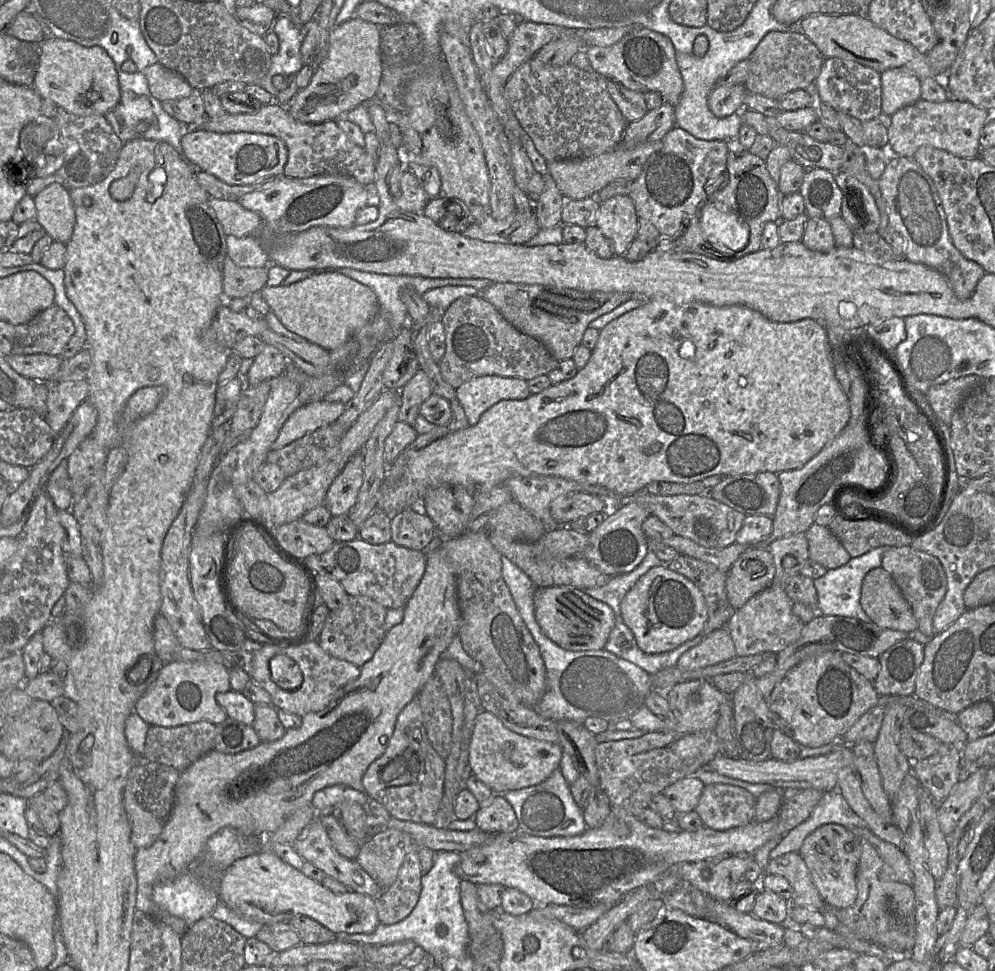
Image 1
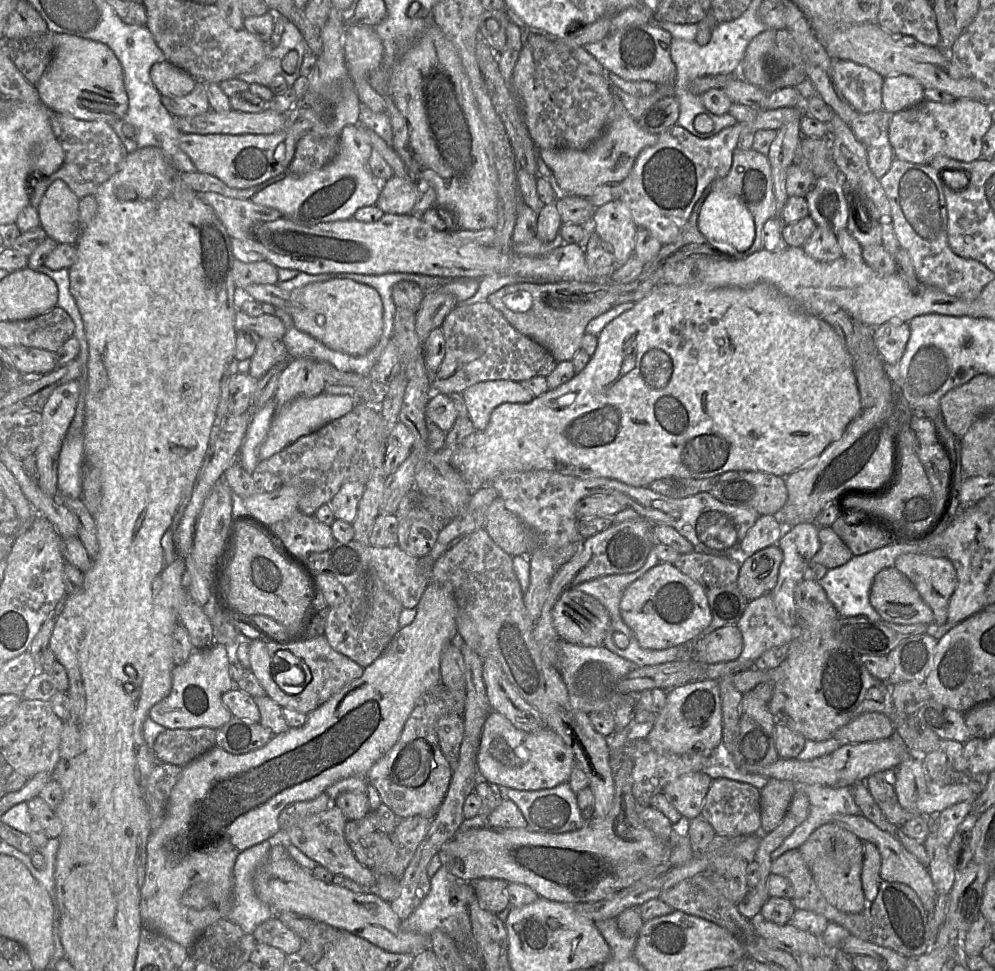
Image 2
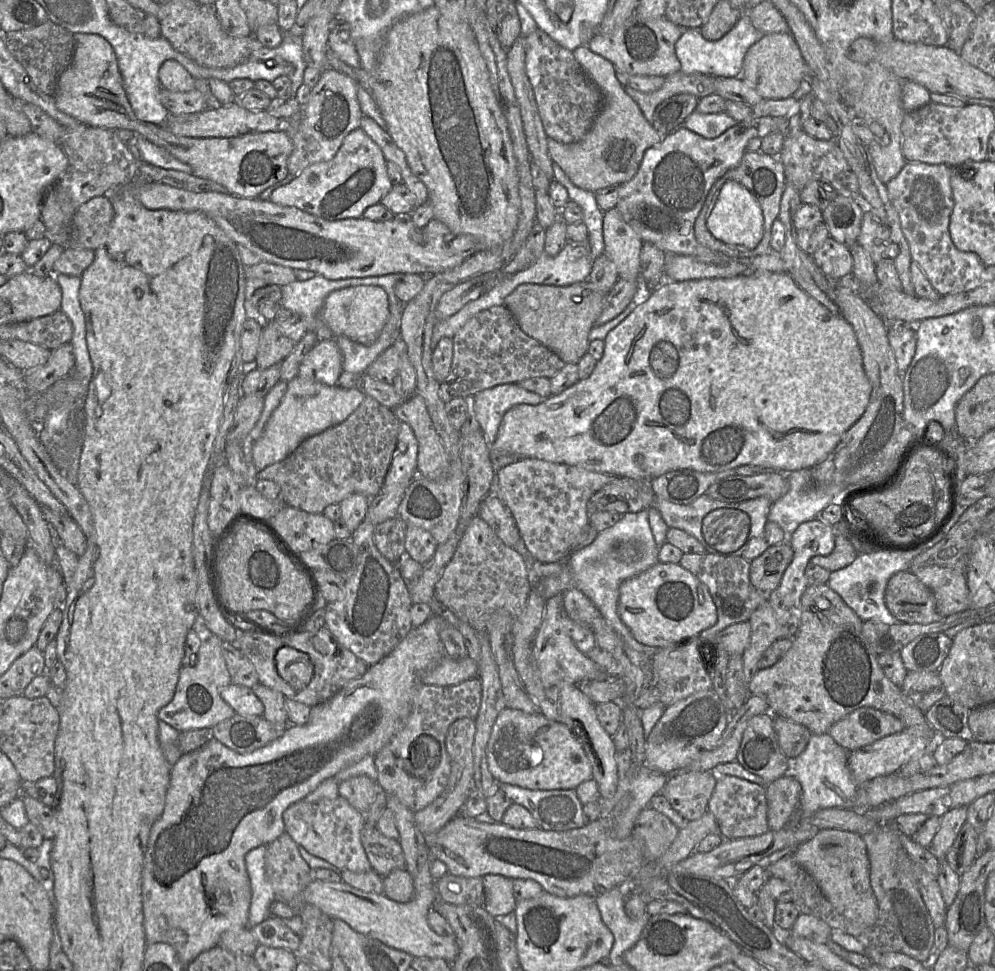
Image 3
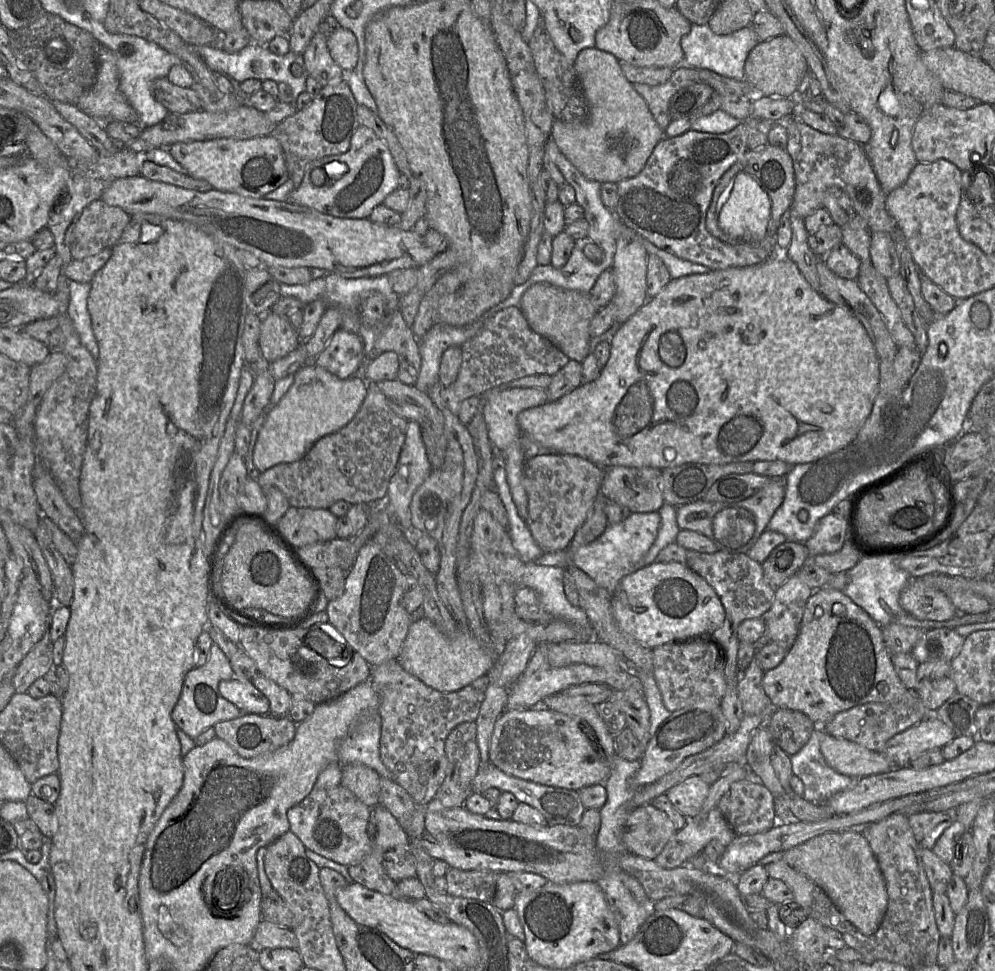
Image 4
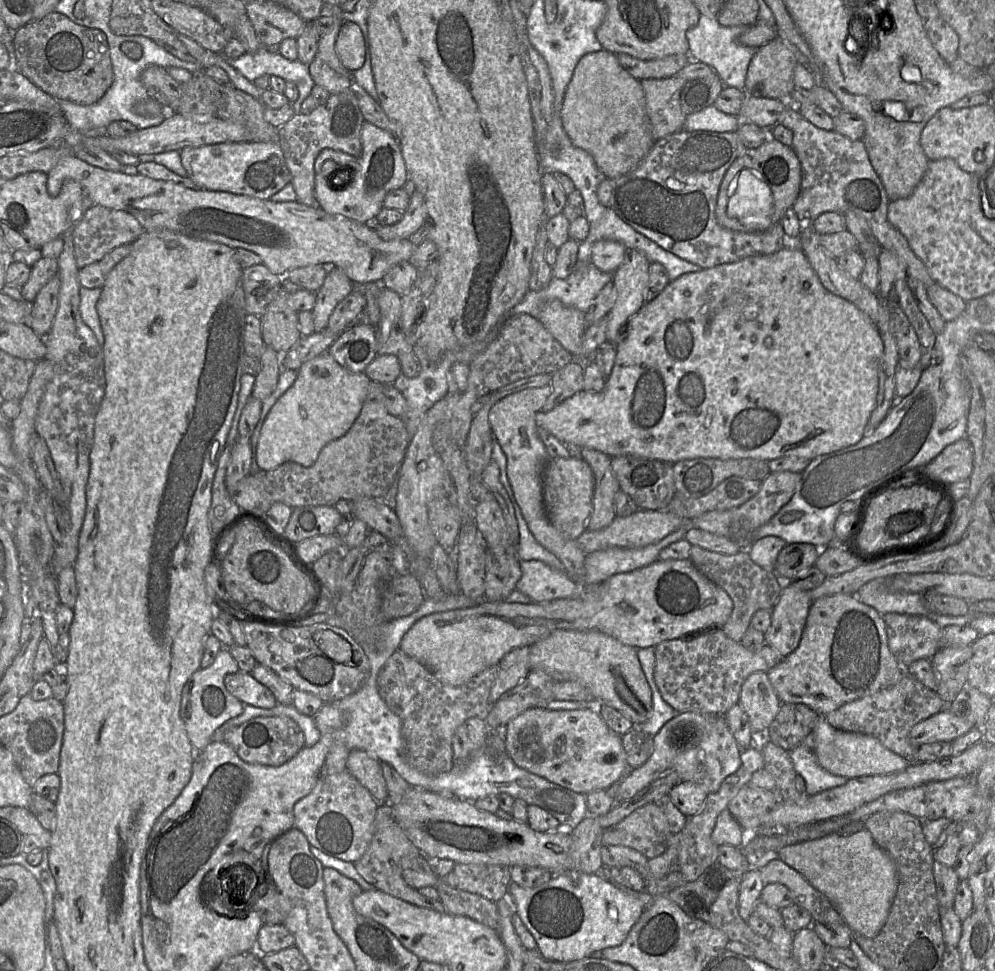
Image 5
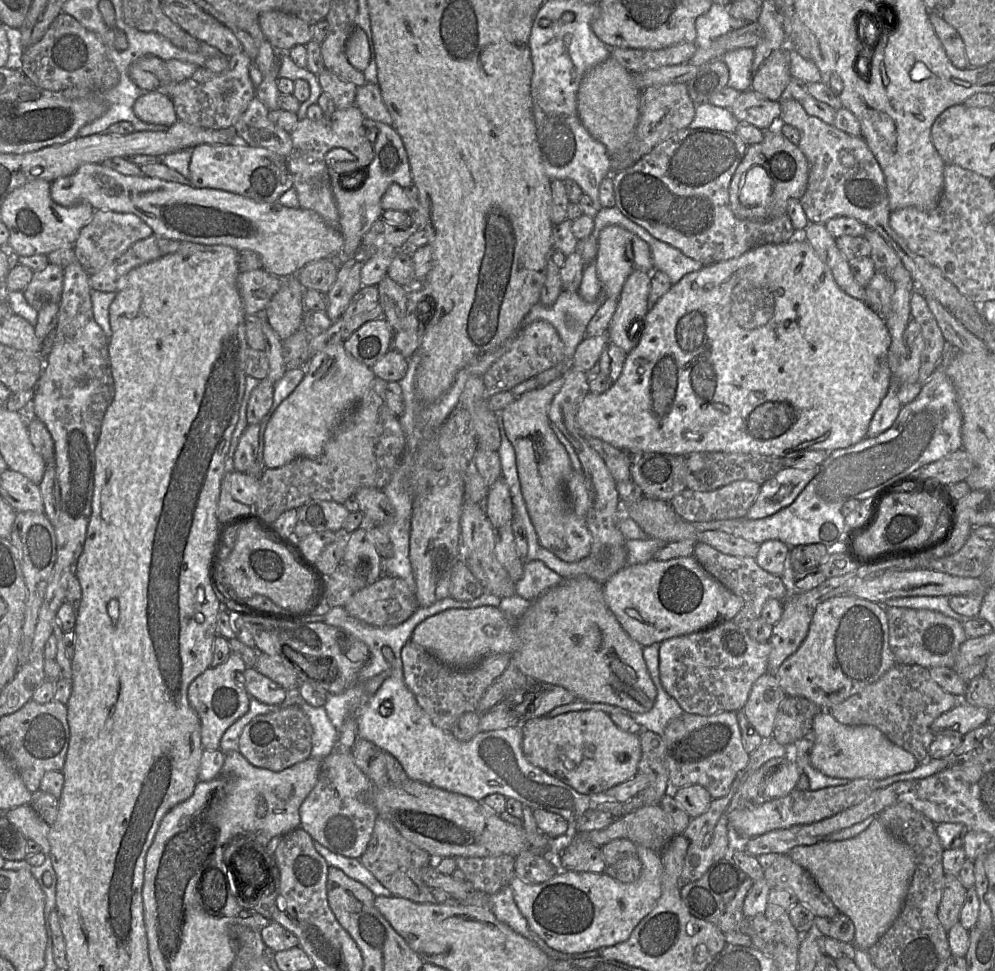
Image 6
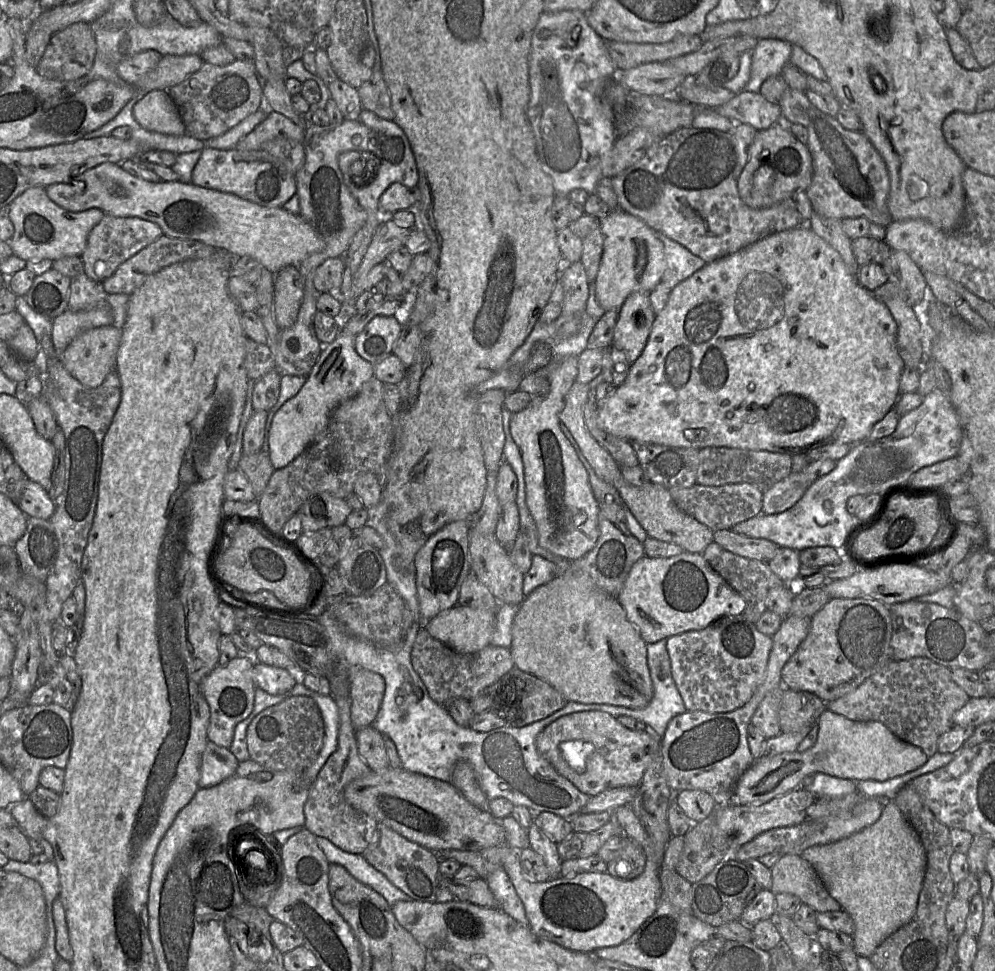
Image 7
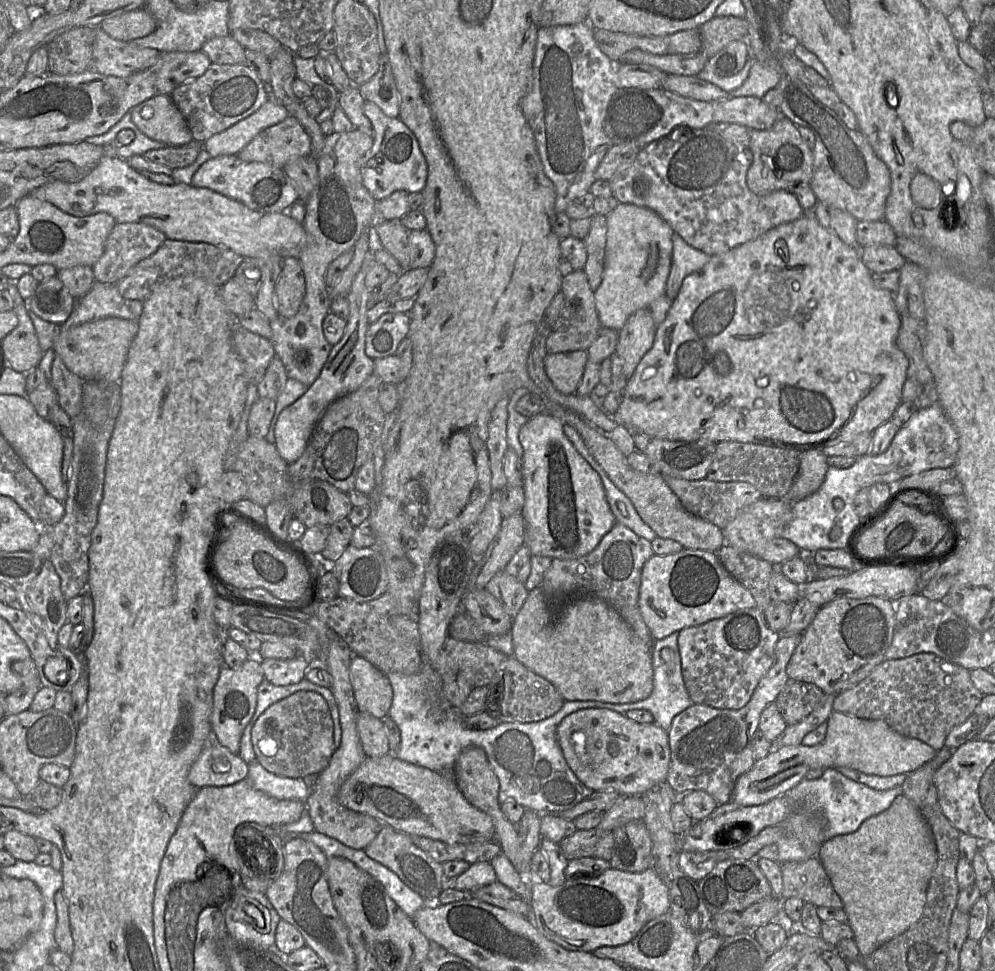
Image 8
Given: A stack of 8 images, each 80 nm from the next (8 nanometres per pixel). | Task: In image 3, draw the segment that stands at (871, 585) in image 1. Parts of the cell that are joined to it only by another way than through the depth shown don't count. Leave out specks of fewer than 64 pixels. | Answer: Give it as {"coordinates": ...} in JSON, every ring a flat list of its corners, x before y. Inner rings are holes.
{"coordinates":[[910,570,899,571,890,577,885,589,885,604,901,623,929,624,943,618,937,610,933,593]]}

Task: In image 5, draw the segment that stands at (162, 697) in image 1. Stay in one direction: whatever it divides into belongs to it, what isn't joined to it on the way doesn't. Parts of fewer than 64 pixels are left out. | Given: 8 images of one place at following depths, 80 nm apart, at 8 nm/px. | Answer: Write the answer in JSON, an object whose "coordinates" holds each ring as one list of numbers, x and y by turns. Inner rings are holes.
{"coordinates":[[223,647,209,667,198,669,185,683,181,695,180,716,196,752,202,751,212,741,216,729,243,712,244,704,230,694,224,685,225,677,238,671,239,667,229,648]]}

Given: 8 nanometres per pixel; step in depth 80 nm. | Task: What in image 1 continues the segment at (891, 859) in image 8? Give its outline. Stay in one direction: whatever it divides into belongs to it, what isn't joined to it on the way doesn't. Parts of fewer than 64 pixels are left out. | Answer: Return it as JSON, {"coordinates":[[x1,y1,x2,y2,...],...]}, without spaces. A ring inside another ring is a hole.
{"coordinates":[[840,824,822,825,810,833,803,841,800,855,810,870,824,902,835,908,848,908,857,898,856,874,863,841,849,828]]}

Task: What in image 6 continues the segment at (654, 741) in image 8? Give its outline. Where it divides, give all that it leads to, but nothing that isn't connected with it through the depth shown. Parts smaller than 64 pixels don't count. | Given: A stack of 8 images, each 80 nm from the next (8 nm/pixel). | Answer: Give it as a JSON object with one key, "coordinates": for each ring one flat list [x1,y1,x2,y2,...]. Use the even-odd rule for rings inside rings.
{"coordinates":[[571,711,554,717,528,719,520,726,526,759,578,793,597,796,638,773,642,754,638,733,621,730,605,712]]}

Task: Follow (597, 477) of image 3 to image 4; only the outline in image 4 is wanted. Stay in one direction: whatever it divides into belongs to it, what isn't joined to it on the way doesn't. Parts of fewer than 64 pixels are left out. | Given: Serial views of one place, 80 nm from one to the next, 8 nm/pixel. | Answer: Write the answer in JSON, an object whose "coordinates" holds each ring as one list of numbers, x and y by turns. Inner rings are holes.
{"coordinates":[[547,453,528,457,524,465,522,480,528,496,528,516,525,522,532,538,544,553,563,551,568,547,577,529,589,516,593,502,599,494,604,475,604,468,575,455]]}

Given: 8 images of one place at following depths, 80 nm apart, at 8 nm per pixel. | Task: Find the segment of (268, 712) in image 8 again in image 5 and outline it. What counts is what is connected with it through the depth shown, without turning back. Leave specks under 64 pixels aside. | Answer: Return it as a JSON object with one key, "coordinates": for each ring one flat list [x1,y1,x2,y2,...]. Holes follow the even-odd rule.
{"coordinates":[[258,716,229,729,224,735,238,756,251,764,280,766,305,746,305,735,299,725,286,716]]}

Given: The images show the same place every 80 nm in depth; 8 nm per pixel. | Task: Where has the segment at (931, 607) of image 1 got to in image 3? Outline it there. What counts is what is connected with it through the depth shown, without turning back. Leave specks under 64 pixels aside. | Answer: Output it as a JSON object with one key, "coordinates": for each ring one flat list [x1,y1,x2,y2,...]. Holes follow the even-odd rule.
{"coordinates":[[934,565,909,570,933,593,937,610,943,617,970,608,965,574]]}

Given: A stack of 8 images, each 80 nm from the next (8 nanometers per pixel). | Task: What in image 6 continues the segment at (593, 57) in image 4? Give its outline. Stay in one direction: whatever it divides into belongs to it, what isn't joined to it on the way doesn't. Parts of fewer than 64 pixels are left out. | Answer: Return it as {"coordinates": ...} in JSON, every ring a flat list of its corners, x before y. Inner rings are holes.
{"coordinates":[[613,57,592,67,580,83,577,110,581,123,594,139,605,145,609,155,625,147,634,136,639,118,641,90,634,74]]}

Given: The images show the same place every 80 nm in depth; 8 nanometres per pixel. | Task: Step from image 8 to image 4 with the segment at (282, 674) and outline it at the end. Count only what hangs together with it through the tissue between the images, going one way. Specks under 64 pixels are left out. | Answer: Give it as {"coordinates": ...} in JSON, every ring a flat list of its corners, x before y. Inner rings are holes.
{"coordinates":[[237,678,219,683,220,694,233,703,242,712,252,714,269,714,269,700,251,681]]}

